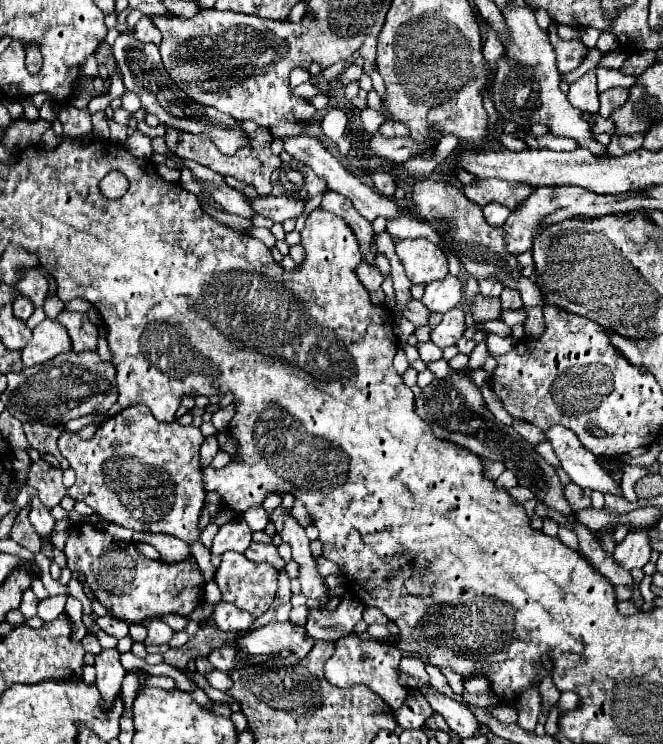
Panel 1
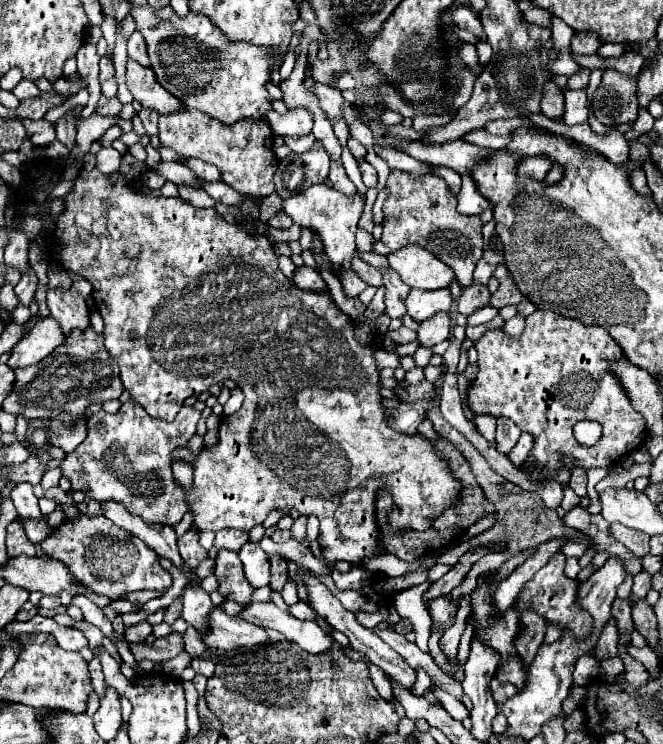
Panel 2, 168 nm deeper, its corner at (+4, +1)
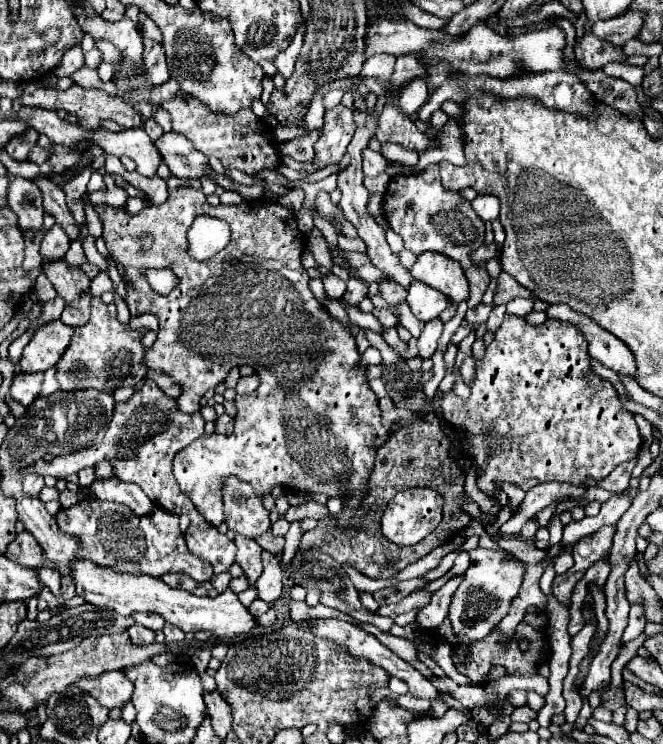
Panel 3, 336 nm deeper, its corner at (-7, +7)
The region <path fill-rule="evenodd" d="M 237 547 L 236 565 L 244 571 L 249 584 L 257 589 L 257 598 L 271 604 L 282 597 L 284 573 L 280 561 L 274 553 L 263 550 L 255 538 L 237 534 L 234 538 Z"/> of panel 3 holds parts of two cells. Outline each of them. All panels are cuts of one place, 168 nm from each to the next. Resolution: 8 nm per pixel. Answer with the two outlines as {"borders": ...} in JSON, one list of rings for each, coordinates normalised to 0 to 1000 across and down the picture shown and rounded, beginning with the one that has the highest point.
{"borders":[[[[357,718],[353,730],[357,735],[356,759],[365,762],[368,776],[374,778],[377,786],[382,786],[397,769],[395,745],[398,739],[380,722]]],[[[397,741],[395,758],[397,769],[391,778],[380,788],[388,792],[388,804],[400,810],[409,812],[413,808],[421,810],[418,805],[425,802],[428,790],[428,770],[422,754],[415,750],[413,743]]]]}

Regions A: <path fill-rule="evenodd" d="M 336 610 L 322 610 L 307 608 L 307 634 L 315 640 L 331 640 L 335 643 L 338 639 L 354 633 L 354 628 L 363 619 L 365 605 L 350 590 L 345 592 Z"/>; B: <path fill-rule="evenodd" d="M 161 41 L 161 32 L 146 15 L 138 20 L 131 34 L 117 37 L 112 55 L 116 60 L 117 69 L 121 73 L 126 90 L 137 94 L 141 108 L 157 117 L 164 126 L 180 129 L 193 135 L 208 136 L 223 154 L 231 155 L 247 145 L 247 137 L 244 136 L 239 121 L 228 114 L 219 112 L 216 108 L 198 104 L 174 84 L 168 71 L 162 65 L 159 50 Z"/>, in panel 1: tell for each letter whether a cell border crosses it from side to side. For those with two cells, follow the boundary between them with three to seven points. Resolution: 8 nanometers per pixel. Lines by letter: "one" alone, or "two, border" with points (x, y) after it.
A: one
B: two, border (132, 32), (132, 36), (135, 39), (158, 45)

